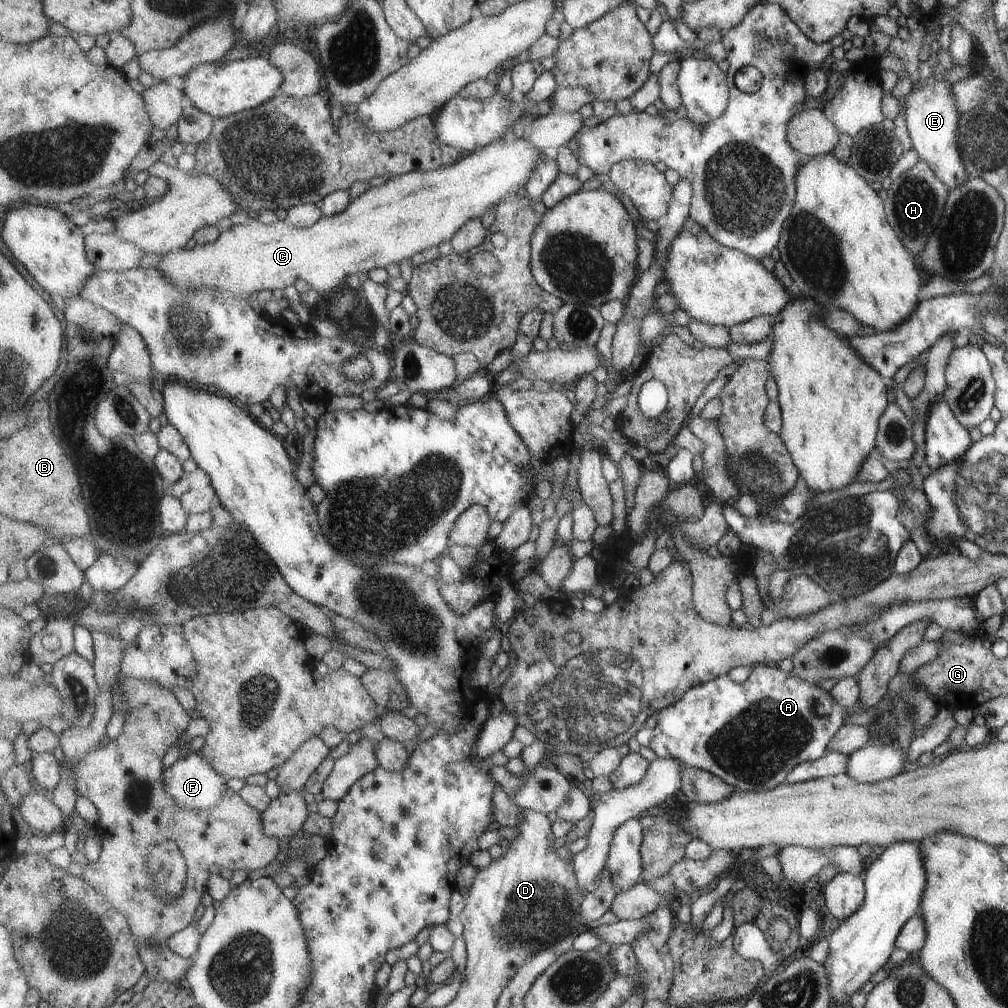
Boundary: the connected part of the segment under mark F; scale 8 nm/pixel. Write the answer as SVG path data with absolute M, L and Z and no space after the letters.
M201 754L184 755L164 772L165 792L181 808L203 810L217 804L225 790L227 780L218 774Z

